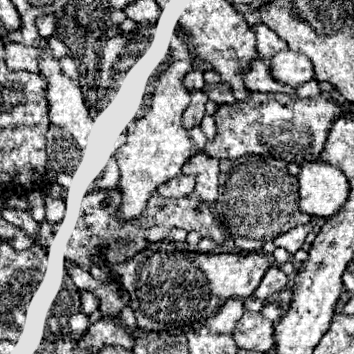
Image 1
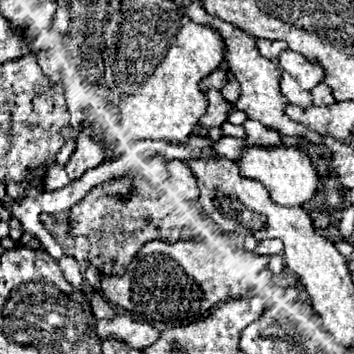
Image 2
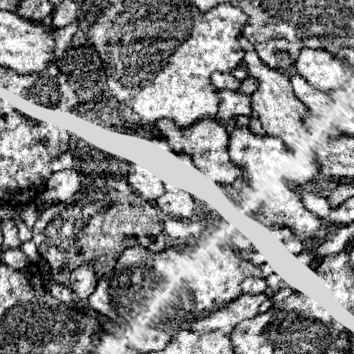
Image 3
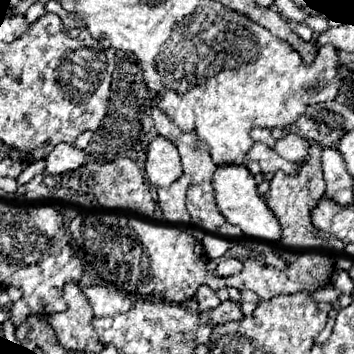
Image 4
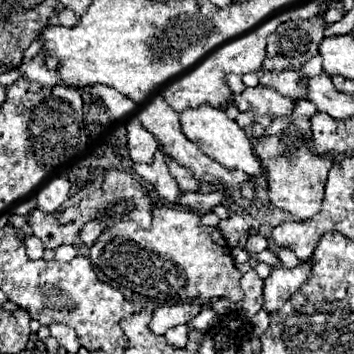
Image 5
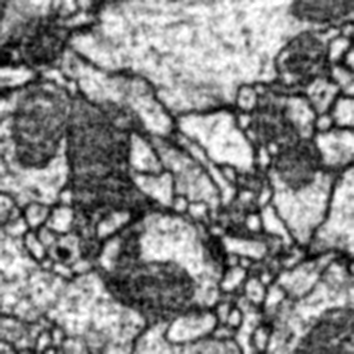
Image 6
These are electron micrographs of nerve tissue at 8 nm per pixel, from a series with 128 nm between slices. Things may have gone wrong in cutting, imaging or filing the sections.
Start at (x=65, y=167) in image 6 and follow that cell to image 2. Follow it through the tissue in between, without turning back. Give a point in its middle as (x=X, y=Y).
(x=13, y=118)

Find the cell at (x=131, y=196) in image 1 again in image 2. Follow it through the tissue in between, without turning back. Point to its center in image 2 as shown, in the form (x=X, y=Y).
(x=154, y=56)

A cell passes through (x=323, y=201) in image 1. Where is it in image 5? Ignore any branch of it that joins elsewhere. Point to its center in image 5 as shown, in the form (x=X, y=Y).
(x=221, y=139)

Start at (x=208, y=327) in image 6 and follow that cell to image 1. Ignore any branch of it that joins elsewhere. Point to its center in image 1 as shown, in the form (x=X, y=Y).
(x=104, y=333)

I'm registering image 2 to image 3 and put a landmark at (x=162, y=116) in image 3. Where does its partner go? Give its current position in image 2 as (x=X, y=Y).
(x=156, y=119)

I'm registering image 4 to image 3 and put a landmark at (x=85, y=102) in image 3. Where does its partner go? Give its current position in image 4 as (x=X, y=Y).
(x=120, y=86)

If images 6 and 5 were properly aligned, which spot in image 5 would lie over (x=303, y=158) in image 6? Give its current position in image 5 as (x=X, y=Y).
(x=301, y=146)

